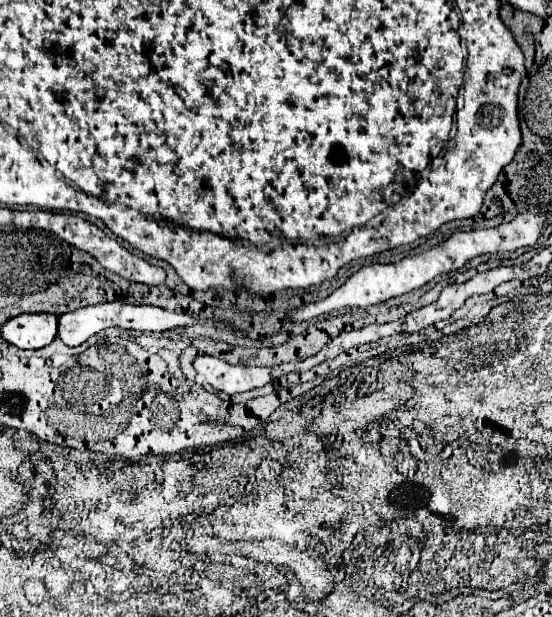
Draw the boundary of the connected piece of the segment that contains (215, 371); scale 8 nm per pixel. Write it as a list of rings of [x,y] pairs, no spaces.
[[[210,355],[196,357],[192,367],[216,391],[224,391],[228,395],[262,387],[274,379],[272,367],[240,367],[240,365],[230,365],[218,357],[210,357]]]

